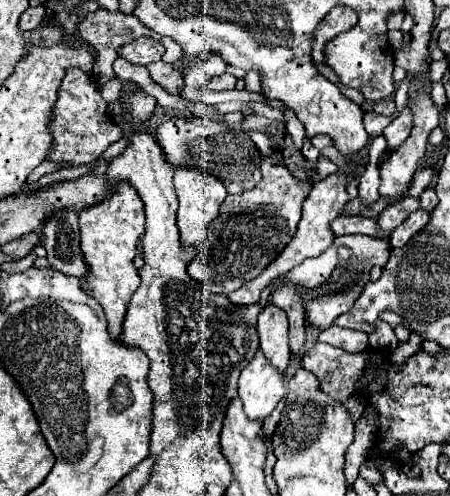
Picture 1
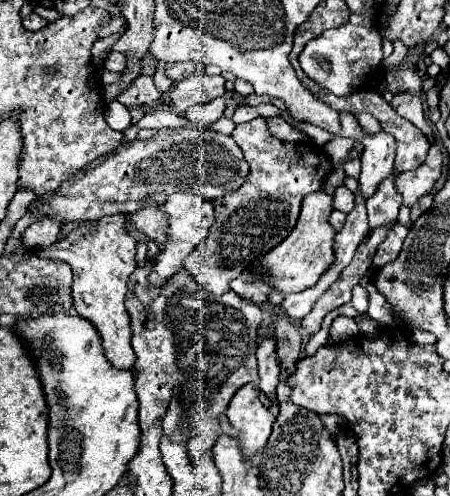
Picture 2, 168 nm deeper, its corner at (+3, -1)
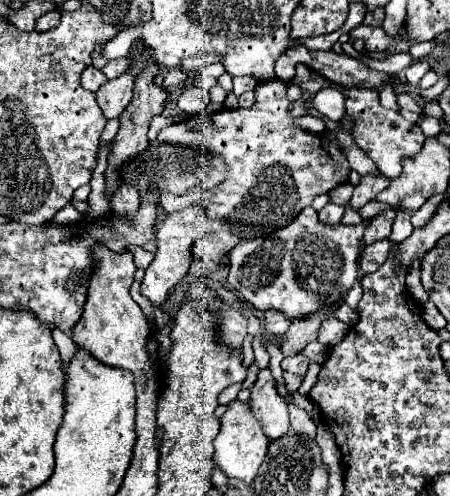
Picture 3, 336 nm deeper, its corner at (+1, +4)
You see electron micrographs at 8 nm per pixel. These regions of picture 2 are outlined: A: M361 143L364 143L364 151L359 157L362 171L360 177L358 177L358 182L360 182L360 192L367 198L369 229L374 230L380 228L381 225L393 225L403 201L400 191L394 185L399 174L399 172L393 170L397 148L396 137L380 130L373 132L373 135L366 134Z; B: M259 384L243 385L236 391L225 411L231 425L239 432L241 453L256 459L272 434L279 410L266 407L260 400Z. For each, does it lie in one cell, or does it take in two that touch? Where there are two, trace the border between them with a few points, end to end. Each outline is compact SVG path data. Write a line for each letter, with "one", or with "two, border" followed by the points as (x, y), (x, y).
A: two, border (393, 170), (379, 184), (367, 198)
B: one

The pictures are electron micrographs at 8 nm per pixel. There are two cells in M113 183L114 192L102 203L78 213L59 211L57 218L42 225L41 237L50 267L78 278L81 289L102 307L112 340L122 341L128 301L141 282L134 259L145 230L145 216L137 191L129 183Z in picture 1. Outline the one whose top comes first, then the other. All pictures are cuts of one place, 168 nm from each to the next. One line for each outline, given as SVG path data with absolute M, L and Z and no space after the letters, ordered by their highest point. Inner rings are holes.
M114 181L114 192L102 203L78 212L79 249L86 273L78 278L85 293L95 298L105 313L112 340L122 341L122 330L128 301L140 286L141 277L134 266L137 245L145 230L143 202L137 191L122 181Z
M59 211L57 218L42 225L42 244L52 269L81 278L86 273L79 249L79 216L75 211Z

